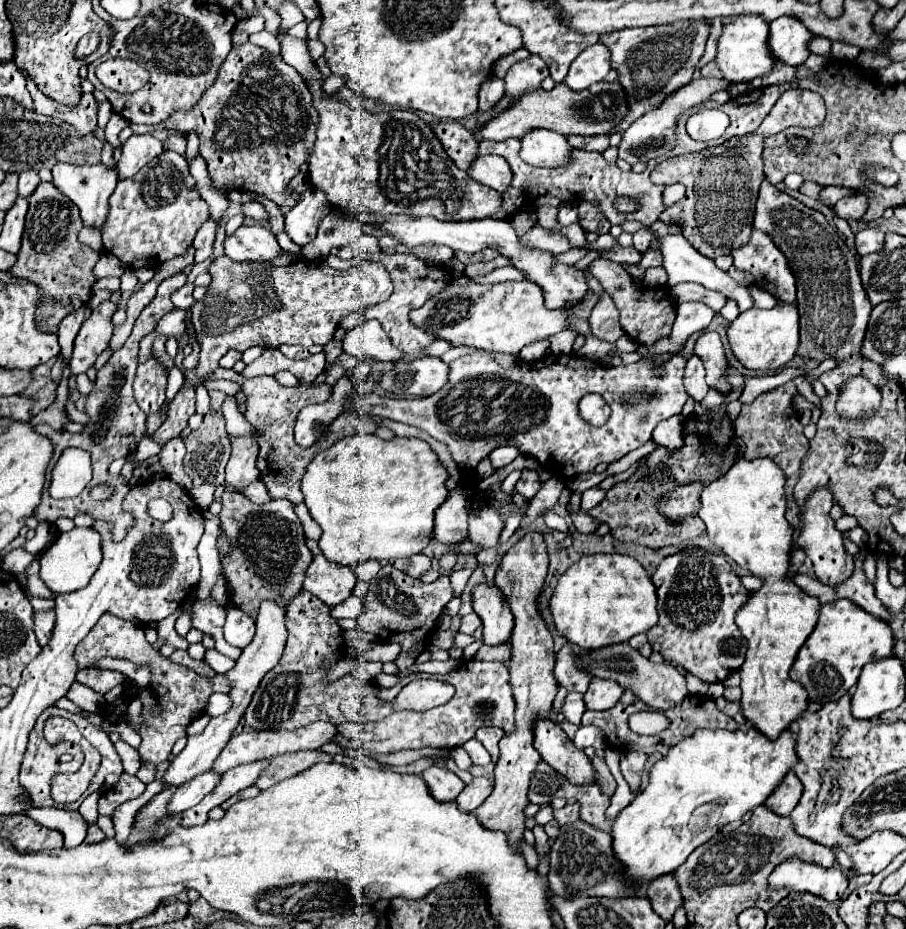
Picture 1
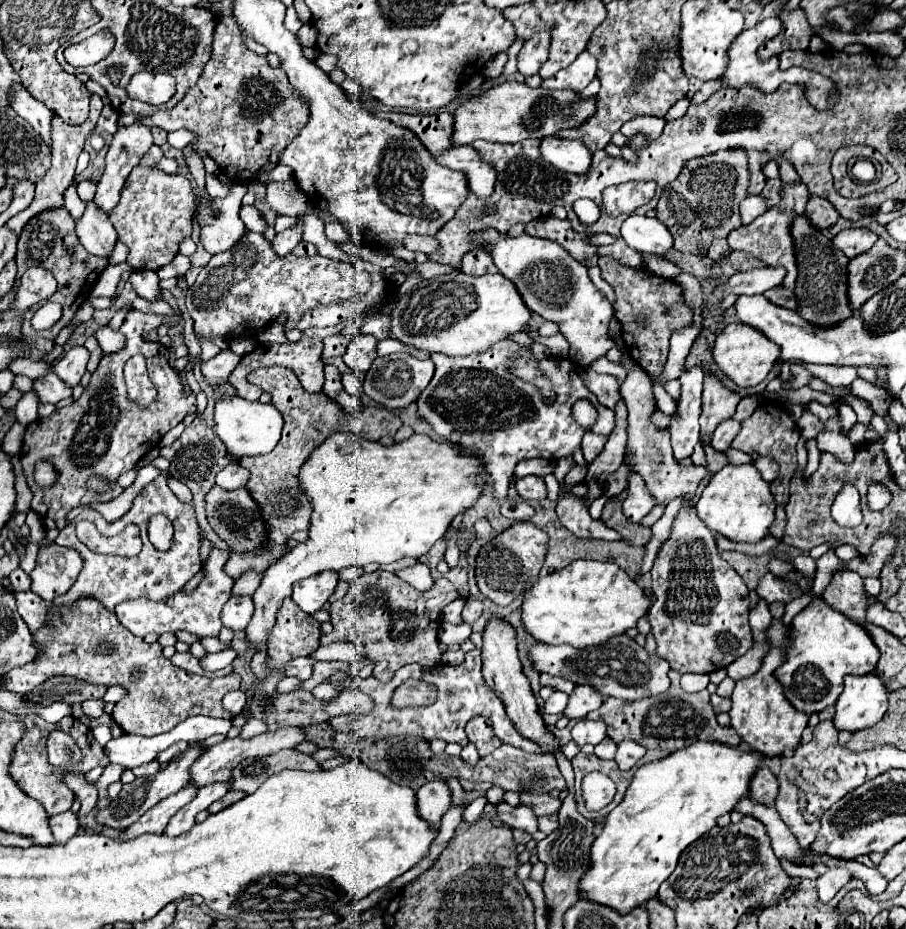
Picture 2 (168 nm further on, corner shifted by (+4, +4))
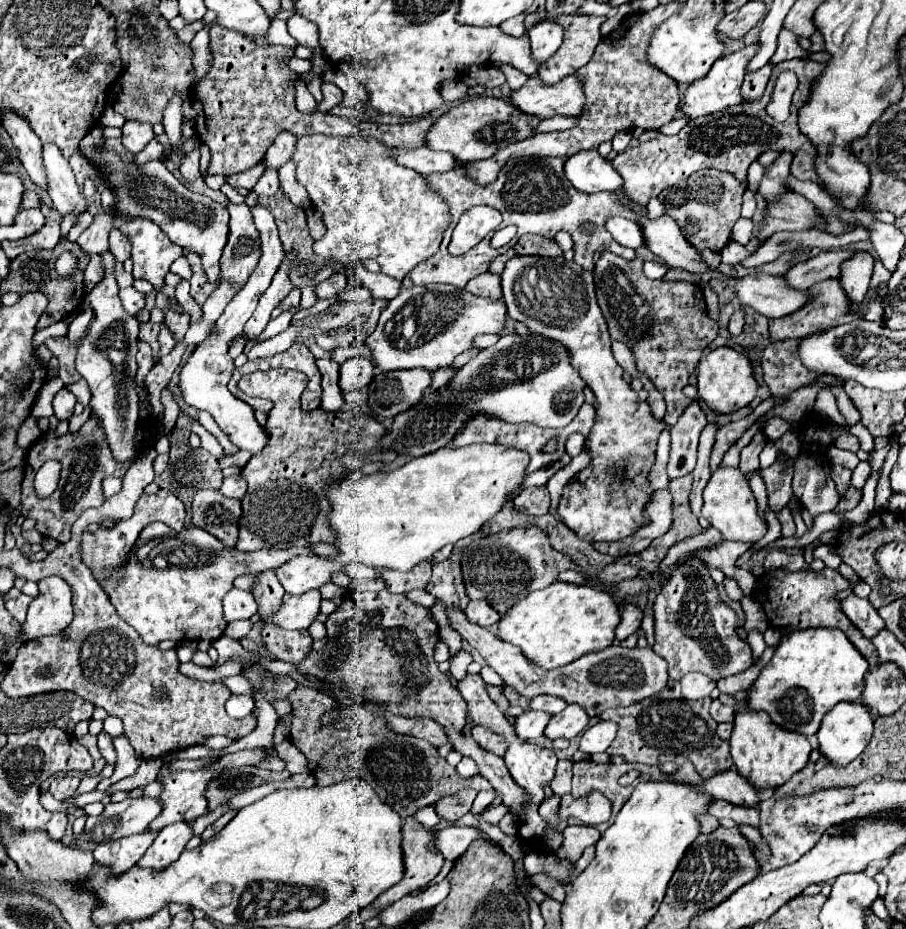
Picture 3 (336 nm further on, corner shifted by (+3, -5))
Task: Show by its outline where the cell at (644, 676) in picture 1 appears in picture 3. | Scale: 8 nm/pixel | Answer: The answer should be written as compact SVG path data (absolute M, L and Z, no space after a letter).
M445 605L449 625L471 645L475 647L481 657L493 667L507 687L515 689L519 695L533 699L537 695L555 695L565 699L567 703L577 703L591 719L599 717L603 709L607 707L627 707L631 703L637 703L645 697L651 697L659 693L667 685L667 661L663 661L653 649L625 649L625 647L607 647L599 653L587 653L575 663L569 663L567 667L559 667L555 671L539 671L539 667L531 667L527 663L527 657L521 655L519 647L503 643L501 639L495 639L495 633L491 633L485 627L479 627L475 623L469 623L463 611L455 609L453 605Z

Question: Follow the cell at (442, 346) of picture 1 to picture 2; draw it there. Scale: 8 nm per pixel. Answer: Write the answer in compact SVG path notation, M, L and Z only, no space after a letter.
M360 332L360 334L348 344L348 350L346 350L346 354L344 354L346 364L348 364L354 372L358 372L358 374L366 372L366 370L372 366L372 362L378 358L378 354L376 354L376 344L378 344L378 340L376 340L374 336Z

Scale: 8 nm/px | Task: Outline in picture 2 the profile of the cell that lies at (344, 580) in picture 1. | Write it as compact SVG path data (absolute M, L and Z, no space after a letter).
M326 570L322 574L314 574L310 578L304 578L294 584L294 602L308 614L314 614L322 610L322 606L328 602L328 598L334 594L336 584L340 576L338 572Z

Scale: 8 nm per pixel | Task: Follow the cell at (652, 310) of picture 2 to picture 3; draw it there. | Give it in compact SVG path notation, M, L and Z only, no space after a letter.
M603 251L595 263L595 291L611 339L623 341L633 349L639 371L665 395L665 423L675 425L681 413L693 403L681 389L689 383L689 375L695 371L703 351L719 335L719 325L707 315L701 287L687 281L651 281L643 273L641 257L627 261Z

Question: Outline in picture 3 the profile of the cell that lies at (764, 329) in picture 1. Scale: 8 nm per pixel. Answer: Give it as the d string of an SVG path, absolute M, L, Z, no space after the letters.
M719 347L719 349L707 353L697 365L699 399L705 401L705 405L719 415L733 413L741 407L747 407L753 401L757 387L759 385L757 385L757 379L753 375L751 361L731 347Z

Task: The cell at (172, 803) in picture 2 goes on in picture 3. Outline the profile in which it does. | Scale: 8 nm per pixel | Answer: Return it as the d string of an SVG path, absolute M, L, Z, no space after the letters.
M147 831L143 835L131 835L131 837L111 841L111 843L103 843L93 851L95 863L109 867L111 875L121 875L127 869L131 869L145 855L145 851L153 843L153 839L155 839L155 835L151 835L151 831Z

